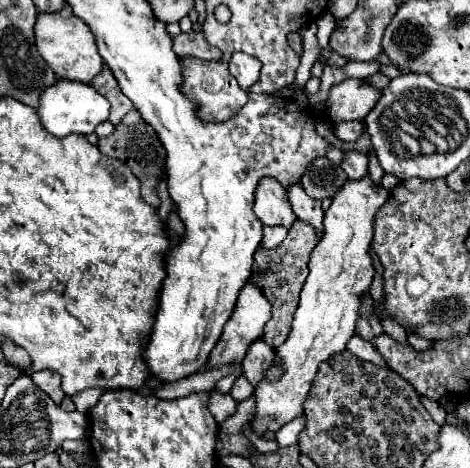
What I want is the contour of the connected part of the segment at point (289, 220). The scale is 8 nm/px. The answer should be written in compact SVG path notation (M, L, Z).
M262 178L256 188L256 204L254 214L266 226L284 226L292 228L296 222L296 214L292 214L292 206L288 200L288 192L280 182L272 178Z

